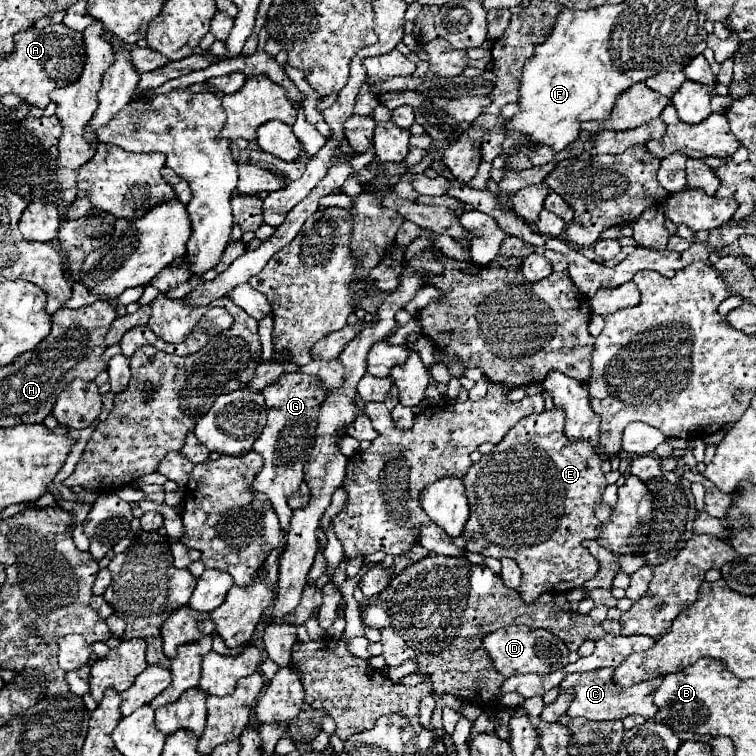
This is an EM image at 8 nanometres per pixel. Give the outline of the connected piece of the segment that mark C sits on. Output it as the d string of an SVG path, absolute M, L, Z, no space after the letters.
M603 668L603 674L585 672L585 674L569 674L561 684L559 692L573 690L575 698L569 706L569 716L583 716L587 720L621 720L627 714L639 714L645 718L653 718L657 708L653 704L653 692L657 690L663 678L651 678L643 684L635 684L631 688L623 688L613 680L613 668Z

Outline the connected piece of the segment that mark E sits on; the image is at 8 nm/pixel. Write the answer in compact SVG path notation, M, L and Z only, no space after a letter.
M559 408L521 418L489 454L483 454L481 460L469 468L463 478L471 506L471 516L461 534L465 550L491 558L515 560L523 572L517 590L525 602L533 602L543 592L567 594L589 582L599 570L599 562L583 542L599 536L601 522L595 516L595 508L601 502L607 480L595 448L587 440L569 440L563 432L563 420L565 414Z

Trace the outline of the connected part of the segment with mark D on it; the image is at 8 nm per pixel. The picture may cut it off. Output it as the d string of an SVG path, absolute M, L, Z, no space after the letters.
M509 626L509 628L495 630L495 632L485 636L483 648L489 652L495 668L503 676L529 674L529 672L549 674L549 672L555 672L559 668L565 668L567 656L569 656L569 648L553 632L541 630L541 628L529 628L529 626Z

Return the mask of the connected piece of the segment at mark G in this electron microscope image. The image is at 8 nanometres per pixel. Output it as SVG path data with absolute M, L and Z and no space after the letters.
M283 372L277 382L265 386L263 396L267 398L267 410L271 410L267 418L267 426L263 434L255 440L253 450L263 458L263 468L259 470L253 488L263 492L271 502L275 514L279 516L281 532L289 532L289 520L293 510L287 506L287 500L299 490L299 484L305 476L305 462L309 460L311 446L315 444L317 430L317 410L319 398L323 398L323 388L319 378L303 374L303 372Z

